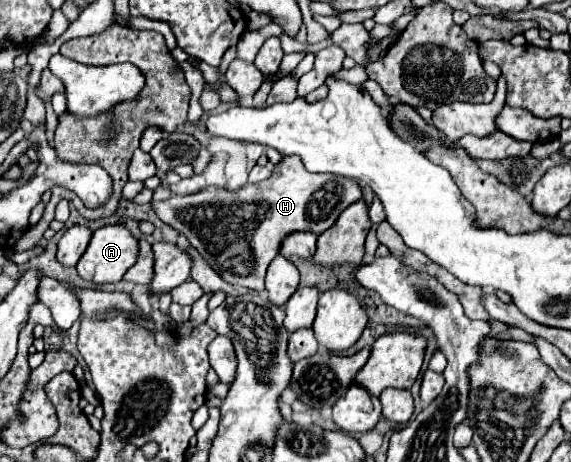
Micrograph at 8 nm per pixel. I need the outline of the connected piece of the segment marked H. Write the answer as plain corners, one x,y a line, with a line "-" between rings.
283,157
273,177
257,185
243,185
237,191
205,187
191,195
173,195
165,201
151,201
157,217
185,235
205,261
231,285
257,291
265,289
265,271
279,253
281,241
293,231
327,231
337,217
363,197
363,187
347,177
309,173
299,157

